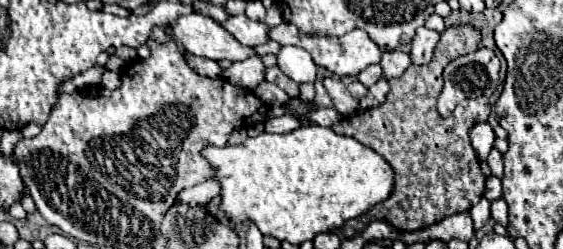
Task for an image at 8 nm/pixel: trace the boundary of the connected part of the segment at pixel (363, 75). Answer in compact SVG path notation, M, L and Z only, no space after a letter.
M371 64L371 66L367 66L365 70L361 70L359 72L359 76L357 76L357 80L363 84L363 86L373 86L377 80L381 78L381 66L379 64Z

